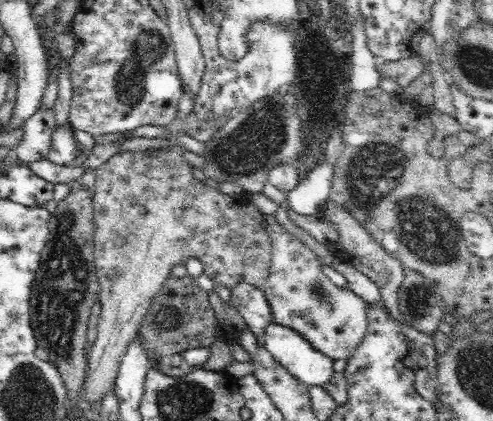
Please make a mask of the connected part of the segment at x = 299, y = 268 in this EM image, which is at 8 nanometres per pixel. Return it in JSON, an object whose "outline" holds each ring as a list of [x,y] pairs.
{"outline":[[[264,215],[264,229],[272,246],[268,280],[262,289],[272,309],[273,320],[297,330],[314,349],[333,361],[348,359],[366,335],[366,301],[352,290],[343,290],[323,272],[316,253],[277,222],[280,215]]]}

